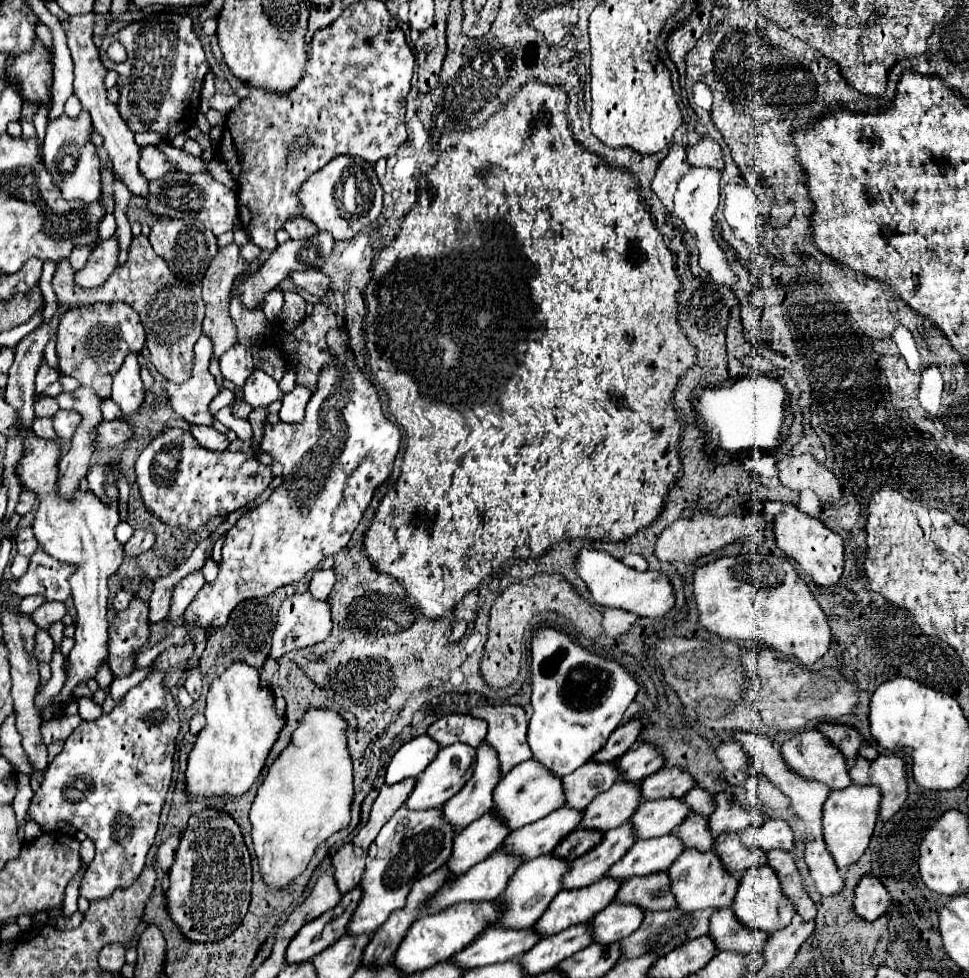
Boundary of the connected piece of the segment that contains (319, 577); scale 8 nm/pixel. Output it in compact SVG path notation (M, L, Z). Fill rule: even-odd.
M321 569L321 571L315 571L315 575L311 579L311 585L309 585L309 591L315 599L327 599L333 585L335 585L333 569Z

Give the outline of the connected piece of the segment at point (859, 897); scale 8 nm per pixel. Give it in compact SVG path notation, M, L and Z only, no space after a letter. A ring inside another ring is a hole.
M867 873L855 889L855 913L863 921L875 921L877 917L885 915L887 907L891 905L891 897L883 887L881 879Z

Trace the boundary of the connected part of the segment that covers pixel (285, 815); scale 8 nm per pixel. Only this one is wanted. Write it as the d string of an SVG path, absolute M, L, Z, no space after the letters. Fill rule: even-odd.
M309 707L291 743L269 767L249 811L253 849L267 887L285 889L309 865L319 843L351 821L353 759L347 749L347 721L331 709Z

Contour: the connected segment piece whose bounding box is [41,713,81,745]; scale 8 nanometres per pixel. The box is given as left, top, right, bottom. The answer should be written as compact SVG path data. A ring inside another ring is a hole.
M67 713L65 719L55 719L55 721L45 721L43 727L41 727L41 733L43 733L43 739L45 739L45 745L51 745L55 741L63 741L71 735L71 731L75 727L79 727L81 723L81 717L79 715L71 715Z

